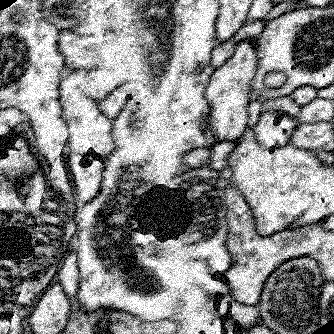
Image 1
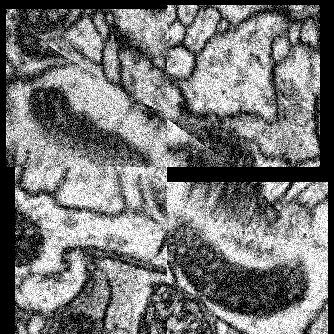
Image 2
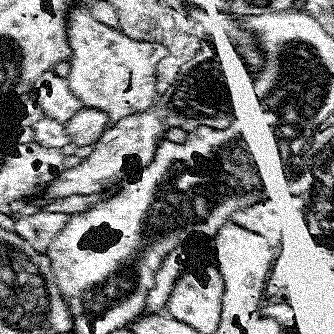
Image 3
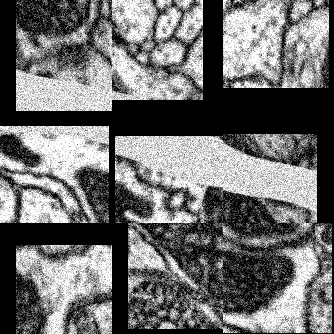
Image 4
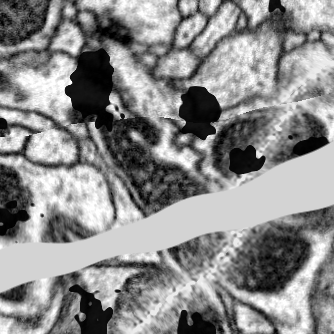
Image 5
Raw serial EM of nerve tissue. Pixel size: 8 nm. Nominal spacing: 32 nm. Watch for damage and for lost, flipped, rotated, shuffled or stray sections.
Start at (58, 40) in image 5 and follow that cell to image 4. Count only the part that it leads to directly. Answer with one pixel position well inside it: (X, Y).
(105, 38)

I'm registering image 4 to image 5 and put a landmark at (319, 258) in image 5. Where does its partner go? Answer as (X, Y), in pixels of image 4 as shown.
(305, 275)

